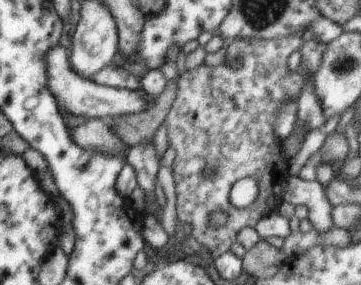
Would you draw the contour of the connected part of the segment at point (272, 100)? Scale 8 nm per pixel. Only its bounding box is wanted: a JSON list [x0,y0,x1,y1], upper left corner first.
[164,35,327,258]

